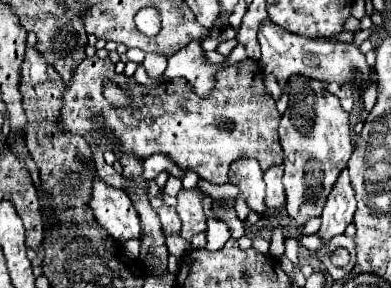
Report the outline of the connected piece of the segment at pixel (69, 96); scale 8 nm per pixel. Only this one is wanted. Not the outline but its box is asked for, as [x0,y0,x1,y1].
[58,58,282,184]

